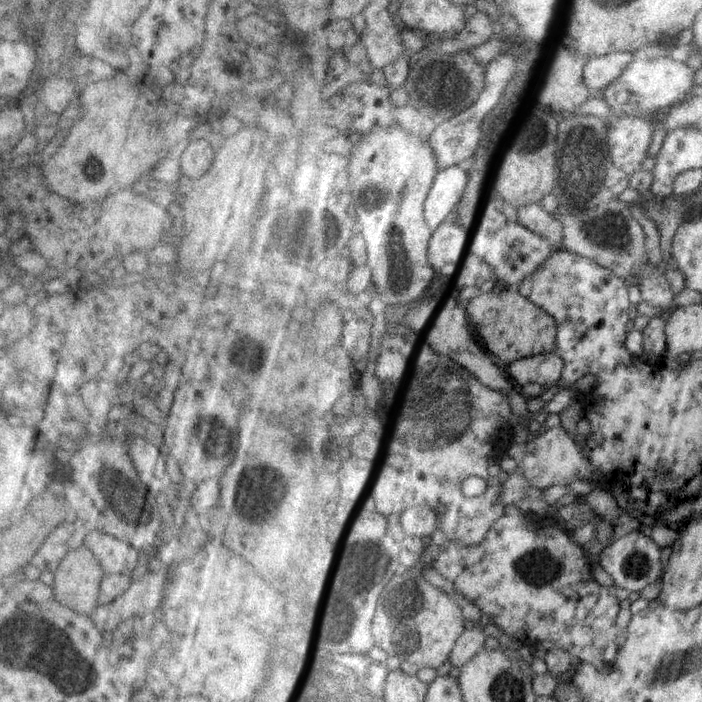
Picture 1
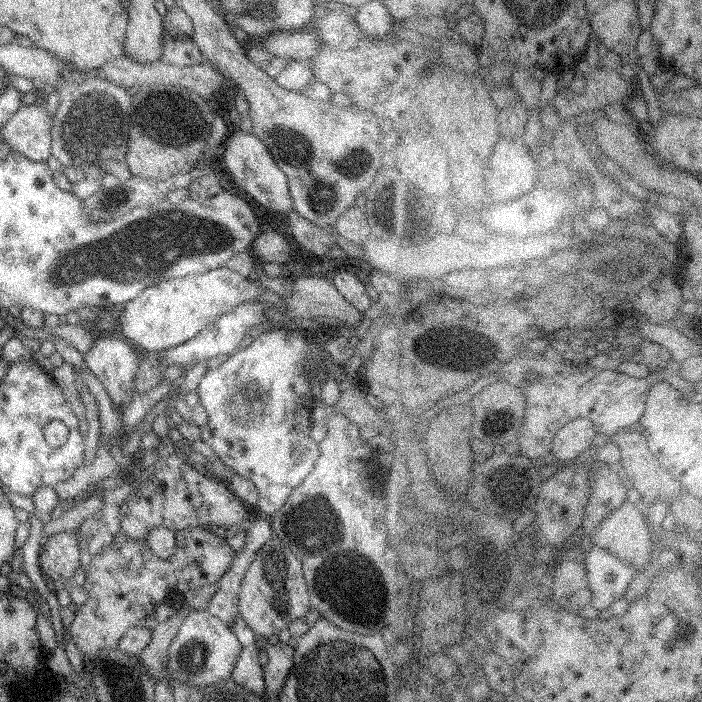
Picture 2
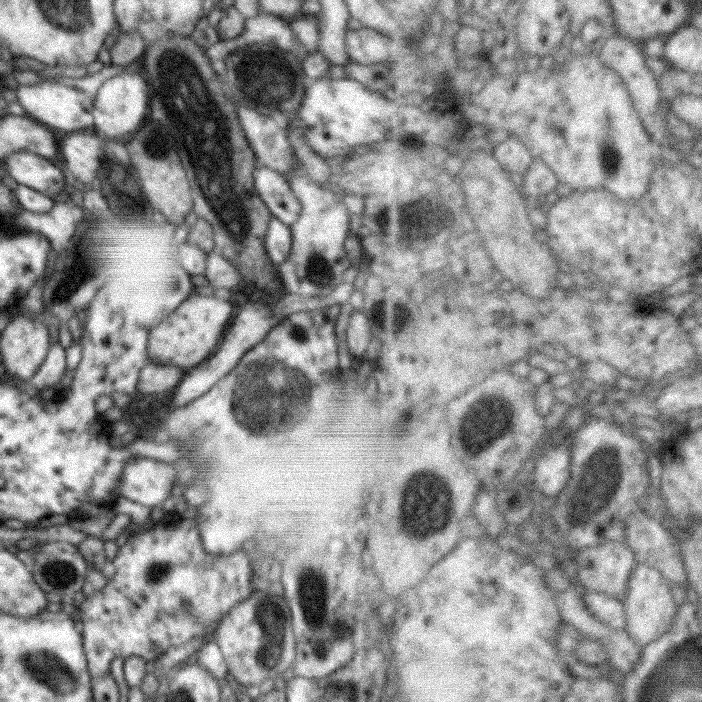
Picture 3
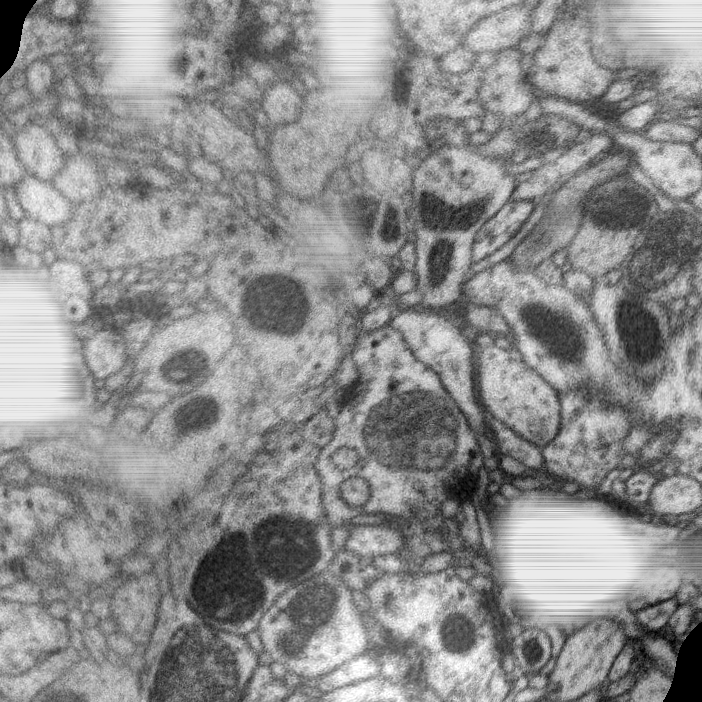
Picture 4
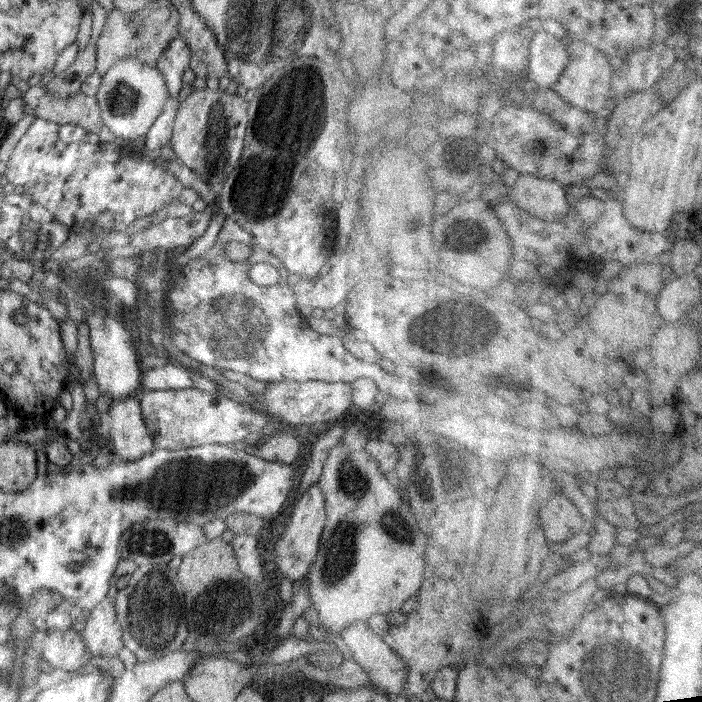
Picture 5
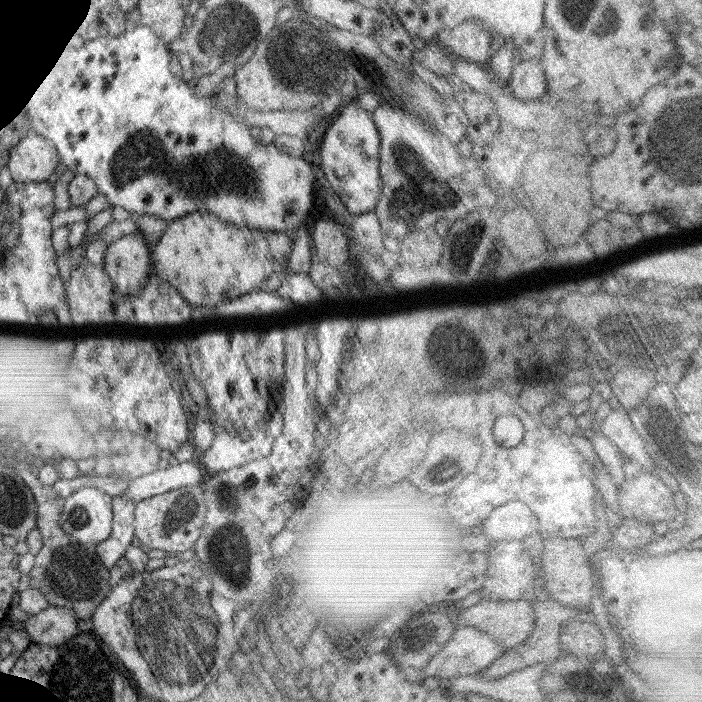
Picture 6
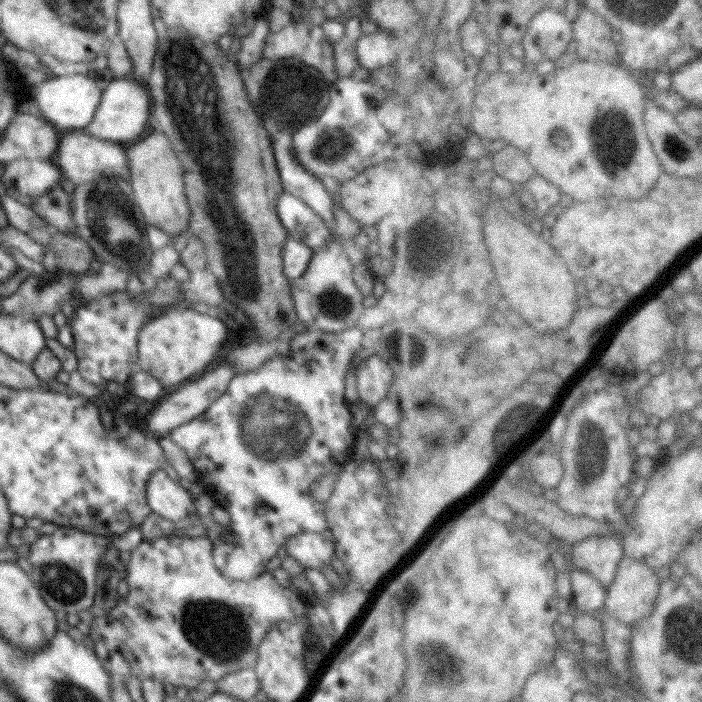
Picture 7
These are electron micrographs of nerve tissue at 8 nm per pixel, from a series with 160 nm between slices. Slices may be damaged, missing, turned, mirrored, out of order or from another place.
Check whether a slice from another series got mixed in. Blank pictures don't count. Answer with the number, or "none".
none

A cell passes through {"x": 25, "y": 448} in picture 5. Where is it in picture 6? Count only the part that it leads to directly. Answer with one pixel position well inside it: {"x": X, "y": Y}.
{"x": 31, "y": 160}

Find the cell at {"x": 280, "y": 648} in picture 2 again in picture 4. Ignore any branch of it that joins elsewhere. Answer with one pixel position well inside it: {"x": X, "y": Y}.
{"x": 265, "y": 694}

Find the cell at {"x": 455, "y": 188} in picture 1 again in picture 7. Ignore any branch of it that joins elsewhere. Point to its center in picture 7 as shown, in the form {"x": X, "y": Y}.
{"x": 299, "y": 224}

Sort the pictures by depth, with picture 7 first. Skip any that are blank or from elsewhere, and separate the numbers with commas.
7, 3, 1, 4, 5, 2, 6

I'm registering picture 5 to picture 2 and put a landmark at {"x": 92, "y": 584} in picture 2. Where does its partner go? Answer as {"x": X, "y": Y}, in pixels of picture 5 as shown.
{"x": 32, "y": 195}

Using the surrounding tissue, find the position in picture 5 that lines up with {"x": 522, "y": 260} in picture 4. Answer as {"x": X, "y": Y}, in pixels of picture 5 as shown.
{"x": 270, "y": 509}

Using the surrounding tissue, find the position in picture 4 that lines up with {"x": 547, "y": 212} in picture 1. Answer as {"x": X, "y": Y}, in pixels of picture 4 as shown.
{"x": 598, "y": 299}

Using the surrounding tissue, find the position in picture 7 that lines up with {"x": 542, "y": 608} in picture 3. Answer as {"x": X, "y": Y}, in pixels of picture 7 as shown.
{"x": 541, "y": 584}

